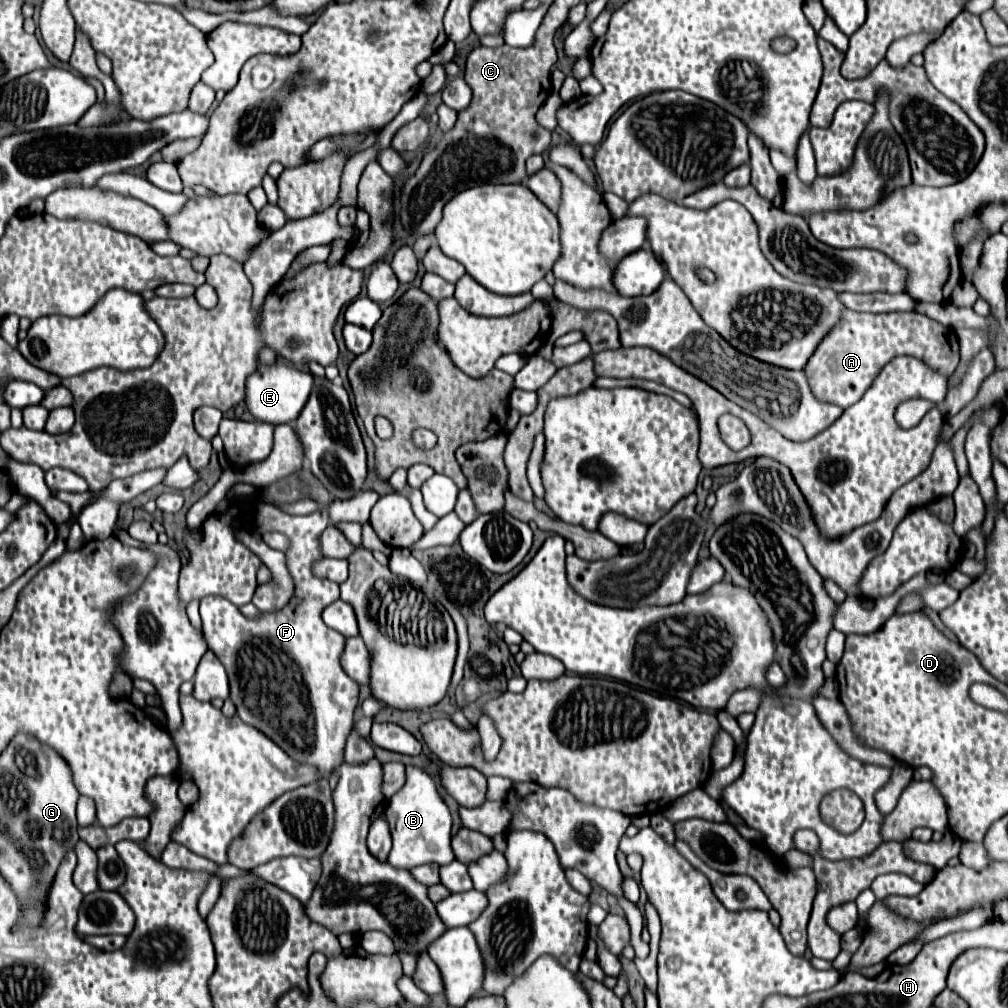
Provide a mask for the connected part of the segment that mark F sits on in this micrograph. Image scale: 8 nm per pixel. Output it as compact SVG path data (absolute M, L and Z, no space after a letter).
M307 469L301 470L301 480L305 482L304 494L309 494L312 500L319 502L323 508L307 516L292 516L279 510L279 508L257 508L255 524L257 530L263 532L283 532L291 540L291 548L285 554L287 566L291 570L291 576L295 580L295 594L291 602L273 614L263 614L259 620L249 620L241 614L240 610L231 602L227 602L221 596L205 596L201 599L201 620L203 620L203 634L209 644L209 650L221 660L229 674L231 682L231 700L237 706L237 716L255 726L257 730L271 736L273 742L277 742L293 760L297 762L309 762L319 768L319 772L327 778L335 768L343 762L343 744L345 736L353 726L353 712L359 702L359 684L351 680L341 666L341 654L345 636L327 628L323 624L321 612L331 602L339 600L339 586L331 580L323 580L311 572L313 564L323 558L323 552L319 548L319 534L330 524L327 514L327 506L333 500L333 496L325 490L323 485Z

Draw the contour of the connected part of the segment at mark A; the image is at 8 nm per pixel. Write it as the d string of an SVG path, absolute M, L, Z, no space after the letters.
M845 310L843 322L823 338L823 342L807 362L805 372L811 390L819 400L849 408L851 404L861 400L865 390L875 382L881 366L897 356L915 356L929 368L949 378L959 364L959 342L951 328L917 312L871 314Z

